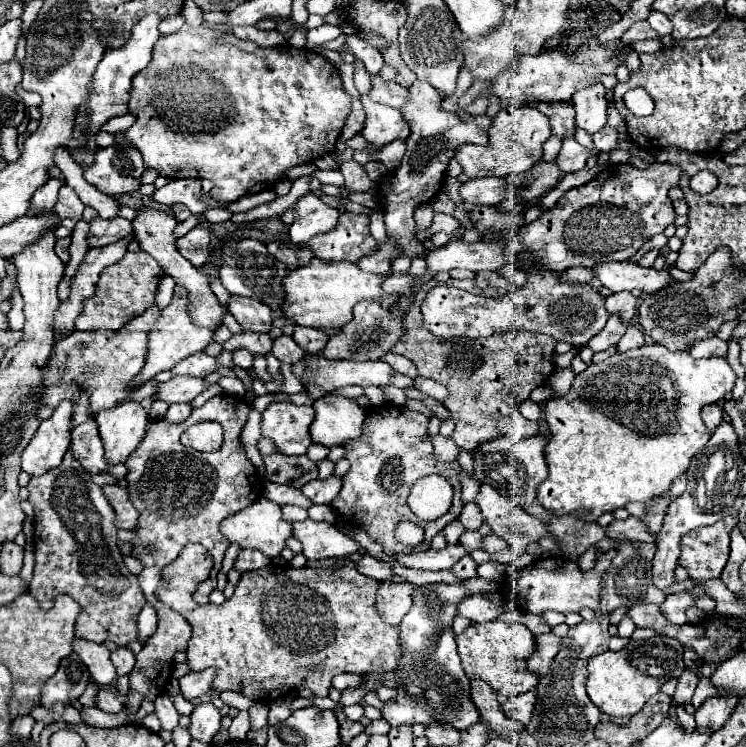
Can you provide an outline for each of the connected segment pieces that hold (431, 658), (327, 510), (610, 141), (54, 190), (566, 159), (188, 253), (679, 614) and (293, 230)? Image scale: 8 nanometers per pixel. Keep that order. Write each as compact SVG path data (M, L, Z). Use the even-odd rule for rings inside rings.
M470 578L466 582L456 582L456 584L428 584L418 594L414 594L414 606L406 614L406 618L400 624L400 634L402 634L402 644L406 646L406 654L402 656L402 666L398 666L396 676L398 676L398 696L392 702L386 702L382 708L382 716L388 720L390 726L402 726L402 724L450 724L456 730L466 730L472 724L480 722L478 708L474 706L470 698L470 680L462 668L460 656L456 652L456 640L452 634L452 618L456 616L456 604L470 594L478 592L496 592L500 584L496 580L488 578Z
M313 504L307 511L309 513L309 518L314 521L326 521L332 524L336 521L336 515L329 505Z
M606 124L602 130L598 130L596 134L592 134L592 140L594 140L594 146L600 152L610 152L616 146L616 130Z
M50 178L44 186L40 186L32 200L30 200L30 210L34 212L46 212L46 210L52 210L54 208L54 202L56 202L56 196L58 196L58 190L64 182L56 180L56 178Z
M564 138L562 140L562 148L560 148L558 156L556 156L556 162L558 162L558 168L564 174L570 174L570 172L582 170L584 168L584 162L590 156L598 156L598 154L600 152L596 148L584 148L574 138Z
M196 226L186 236L176 240L176 248L194 266L202 266L210 258L210 250L208 250L210 240L212 240L210 232L206 228L202 228L202 226Z
M696 584L692 590L688 592L678 592L678 594L670 594L664 602L662 602L662 612L666 614L666 618L670 618L670 622L674 624L684 624L686 622L686 608L694 606L696 600L700 596L704 596L704 584Z
M306 194L302 196L296 204L296 218L288 230L290 234L290 242L294 246L302 246L306 244L310 238L318 236L318 234L326 234L330 232L336 222L338 222L338 210L326 206L318 196L314 194Z

